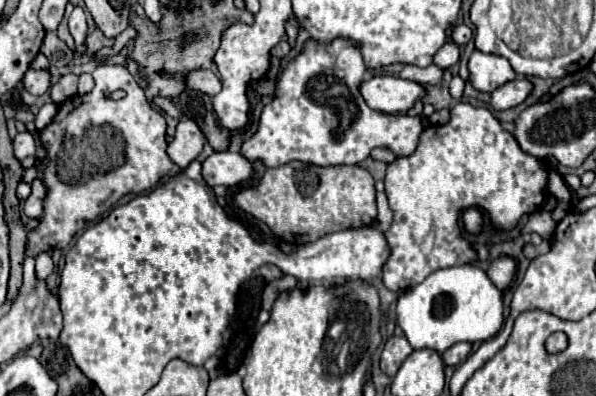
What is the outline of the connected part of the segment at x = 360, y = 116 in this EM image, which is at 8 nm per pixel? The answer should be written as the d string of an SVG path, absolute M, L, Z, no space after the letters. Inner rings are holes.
M315 38L303 44L303 50L283 66L277 82L277 90L269 104L263 106L257 132L241 144L241 154L249 160L261 160L265 166L281 166L289 160L301 160L315 166L333 164L359 164L377 146L385 146L395 152L395 156L407 156L415 150L419 132L423 130L419 116L407 114L385 114L369 108L359 94L359 84L365 76L365 62L361 46L353 38L333 38L323 44Z

